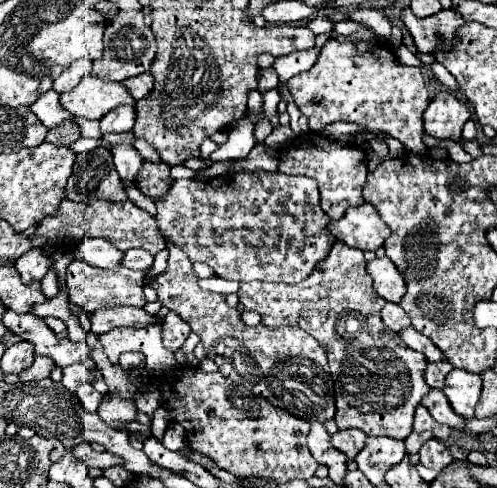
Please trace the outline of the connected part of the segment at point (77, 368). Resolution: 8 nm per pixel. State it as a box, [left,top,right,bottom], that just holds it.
[62,362,92,392]

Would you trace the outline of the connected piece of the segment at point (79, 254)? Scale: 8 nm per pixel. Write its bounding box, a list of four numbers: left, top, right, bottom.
[76,238,124,270]

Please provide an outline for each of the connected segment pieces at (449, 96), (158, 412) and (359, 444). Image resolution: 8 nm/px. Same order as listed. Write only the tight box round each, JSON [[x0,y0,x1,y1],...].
[[424,92,470,140],[152,407,168,440],[332,430,366,460]]

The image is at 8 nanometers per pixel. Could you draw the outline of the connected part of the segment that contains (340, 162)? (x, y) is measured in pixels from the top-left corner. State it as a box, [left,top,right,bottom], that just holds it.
[278,132,368,220]

